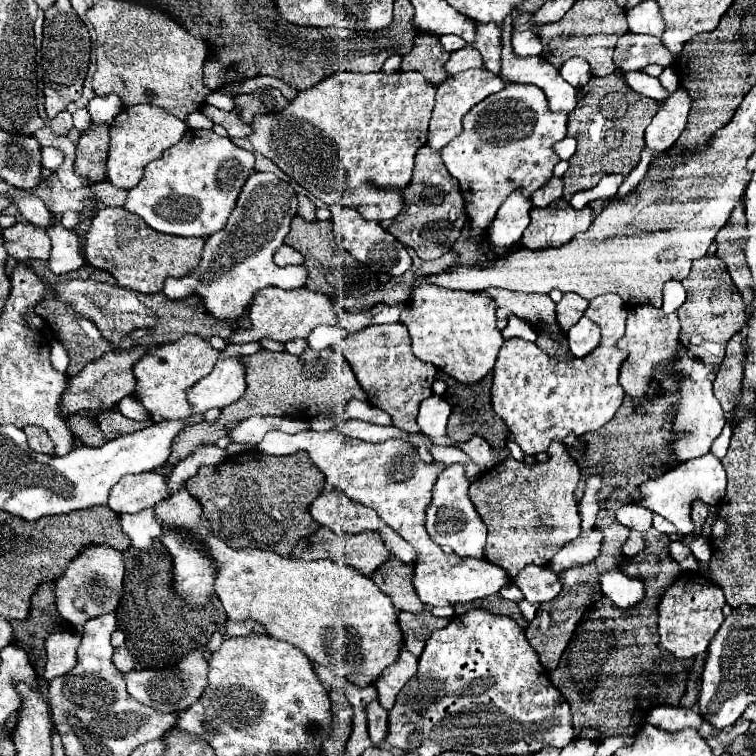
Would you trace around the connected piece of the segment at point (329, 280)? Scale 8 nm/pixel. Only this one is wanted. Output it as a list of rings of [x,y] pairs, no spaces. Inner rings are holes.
[[[295,215],[291,221],[291,231],[285,239],[285,245],[297,249],[303,257],[305,263],[303,267],[307,269],[307,289],[315,293],[323,293],[329,297],[363,297],[365,293],[373,291],[379,287],[379,281],[371,269],[365,265],[359,265],[345,249],[337,247],[333,233],[331,233],[331,221],[305,221],[303,217]],[[347,267],[347,273],[343,273]]]

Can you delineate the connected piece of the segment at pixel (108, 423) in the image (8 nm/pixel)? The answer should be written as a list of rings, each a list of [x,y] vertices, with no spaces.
[[[107,409],[97,419],[99,419],[97,423],[99,423],[105,439],[113,439],[117,435],[127,435],[127,433],[133,433],[137,429],[143,429],[143,427],[149,427],[149,425],[155,423],[153,419],[149,419],[149,421],[133,421],[133,419],[127,419],[119,411],[113,411],[113,409]]]

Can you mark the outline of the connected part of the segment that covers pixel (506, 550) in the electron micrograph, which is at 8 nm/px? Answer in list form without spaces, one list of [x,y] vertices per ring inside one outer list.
[[[553,441],[547,453],[549,461],[535,465],[511,457],[503,465],[481,473],[469,487],[469,497],[489,529],[485,559],[505,569],[509,579],[515,579],[531,563],[549,565],[551,557],[563,545],[575,541],[581,531],[581,517],[573,497],[579,483],[579,465],[563,443]]]

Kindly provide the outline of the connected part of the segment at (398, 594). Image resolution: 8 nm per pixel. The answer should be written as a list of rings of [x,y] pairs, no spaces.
[[[389,557],[383,565],[379,565],[379,569],[371,575],[371,581],[375,581],[375,585],[379,589],[383,589],[385,595],[391,597],[395,609],[399,611],[411,611],[411,613],[419,613],[423,611],[423,603],[419,601],[419,597],[415,595],[413,583],[413,567],[409,563],[403,563],[399,559]]]

